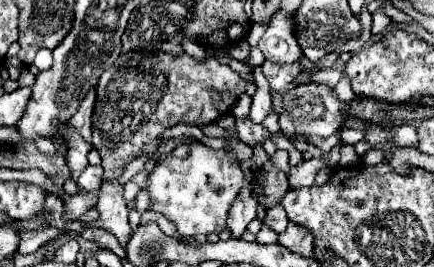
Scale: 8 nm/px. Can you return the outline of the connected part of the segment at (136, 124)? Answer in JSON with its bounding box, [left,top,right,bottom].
[92,51,246,247]

